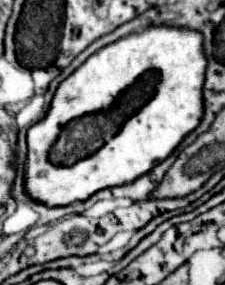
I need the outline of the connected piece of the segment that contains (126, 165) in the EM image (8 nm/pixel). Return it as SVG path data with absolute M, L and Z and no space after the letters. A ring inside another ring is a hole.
M151 25L127 37L121 37L119 41L93 53L79 69L75 69L75 73L71 73L57 87L49 113L45 115L43 121L35 123L27 133L27 145L29 145L27 175L25 175L27 193L35 201L41 201L49 207L69 205L73 201L85 201L93 193L105 187L125 185L149 173L157 163L165 161L183 141L183 137L189 135L201 123L205 69L207 69L207 59L205 59L205 49L203 49L203 33L195 29L185 29L185 27L167 27L167 25L153 27ZM147 71L157 71L159 81L151 97L147 97L147 101L143 101L139 109L135 105L131 111L131 105L129 105L131 99L123 99L123 97L129 97L123 93L129 85L137 81L137 77L143 77ZM119 99L123 99L123 125L121 125L121 119L117 121L117 115L113 115L113 109L111 109ZM75 121L77 123L83 121L81 125L85 129L81 133L77 133Z

